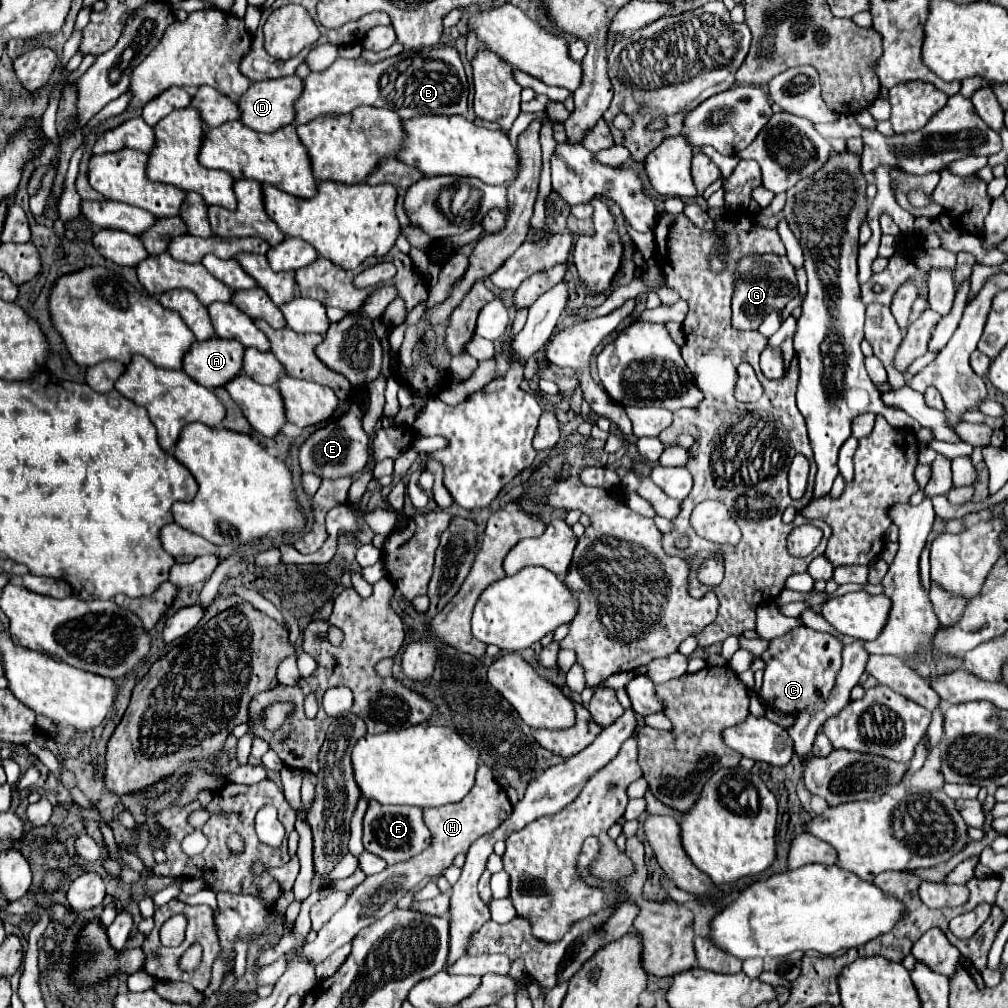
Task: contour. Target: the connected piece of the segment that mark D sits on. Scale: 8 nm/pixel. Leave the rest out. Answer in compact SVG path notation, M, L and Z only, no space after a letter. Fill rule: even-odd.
M296 74L252 82L250 88L238 100L240 122L258 132L274 132L286 124L292 124L294 122L294 102L300 94L302 94L302 80Z

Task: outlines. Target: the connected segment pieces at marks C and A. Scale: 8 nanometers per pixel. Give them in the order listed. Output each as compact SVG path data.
M808 626L792 628L788 634L770 640L762 654L766 668L760 688L760 702L766 708L776 708L792 716L804 712L812 704L826 702L842 668L842 648L844 644L836 636L812 630Z
M208 338L204 342L194 342L186 352L182 370L198 384L206 388L224 386L242 370L244 346L234 340Z

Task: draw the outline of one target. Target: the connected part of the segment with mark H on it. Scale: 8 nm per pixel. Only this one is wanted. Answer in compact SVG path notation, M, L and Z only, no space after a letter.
M482 764L476 772L474 790L470 790L466 798L462 798L456 804L424 810L424 824L428 826L432 834L430 846L424 852L412 856L410 860L398 862L394 866L386 866L384 872L368 876L360 886L356 886L348 902L318 930L316 940L302 948L302 956L312 962L322 962L324 958L328 958L336 948L350 942L366 924L386 916L396 904L396 900L402 898L412 886L416 886L424 876L440 876L452 864L454 856L458 856L460 852L466 852L476 838L500 826L510 814L512 814L512 804L504 788L496 782L492 768Z

